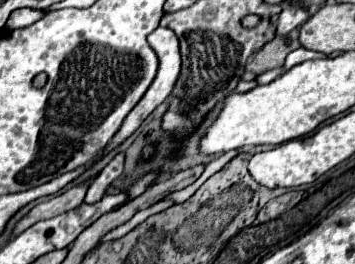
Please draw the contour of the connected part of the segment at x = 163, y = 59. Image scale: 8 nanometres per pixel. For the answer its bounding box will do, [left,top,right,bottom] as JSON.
[106,27,182,153]

